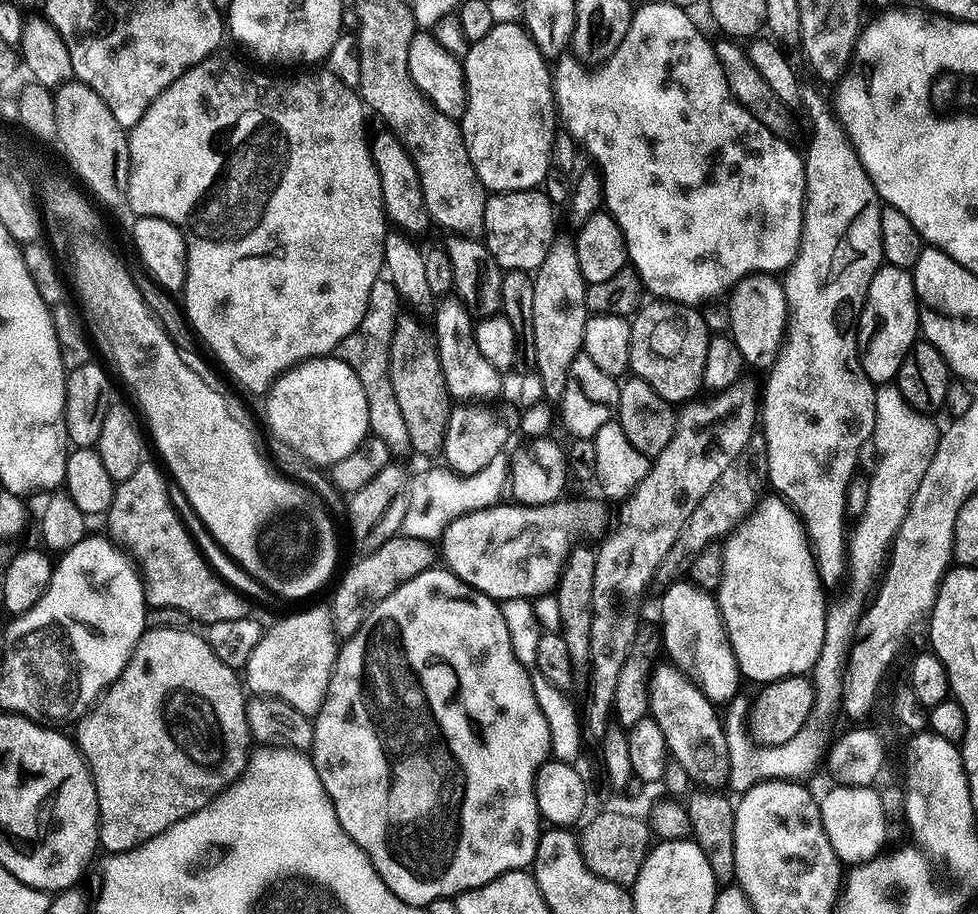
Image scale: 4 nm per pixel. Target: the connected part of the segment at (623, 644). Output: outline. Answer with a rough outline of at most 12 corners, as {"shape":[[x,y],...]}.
{"shape":[[737,382],[676,433],[594,553],[588,712],[610,723],[647,583],[757,431]]}

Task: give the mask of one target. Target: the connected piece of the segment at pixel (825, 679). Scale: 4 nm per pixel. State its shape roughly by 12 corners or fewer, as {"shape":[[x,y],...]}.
{"shape":[[877,387],[876,469],[810,673],[812,713],[770,748],[807,778],[842,708],[848,655],[936,453],[931,415]]}

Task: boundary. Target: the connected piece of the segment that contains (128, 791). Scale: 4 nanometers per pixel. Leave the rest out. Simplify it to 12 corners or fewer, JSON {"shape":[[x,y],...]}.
{"shape":[[148,628],[75,725],[105,853],[242,775],[246,688]]}

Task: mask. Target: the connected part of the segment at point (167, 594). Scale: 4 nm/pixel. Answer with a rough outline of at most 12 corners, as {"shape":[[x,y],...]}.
{"shape":[[152,462],[117,483],[107,535],[147,607],[204,626],[246,618]]}

